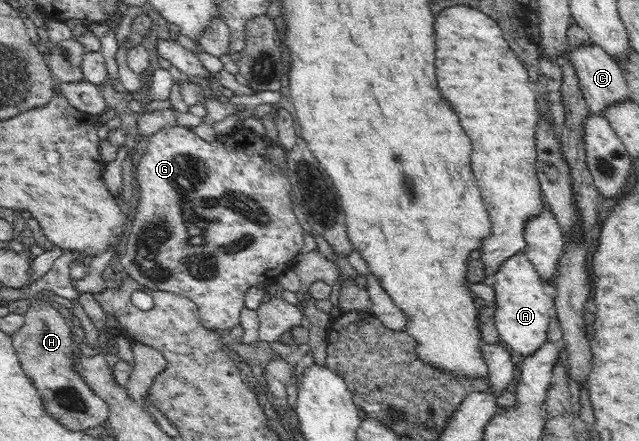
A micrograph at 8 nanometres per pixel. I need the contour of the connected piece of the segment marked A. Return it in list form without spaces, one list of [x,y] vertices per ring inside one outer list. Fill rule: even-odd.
[[[522,252],[507,258],[490,283],[495,292],[494,320],[500,338],[524,356],[542,348],[543,343],[546,343],[550,320],[556,317],[554,299],[544,291],[544,283],[534,265]]]

